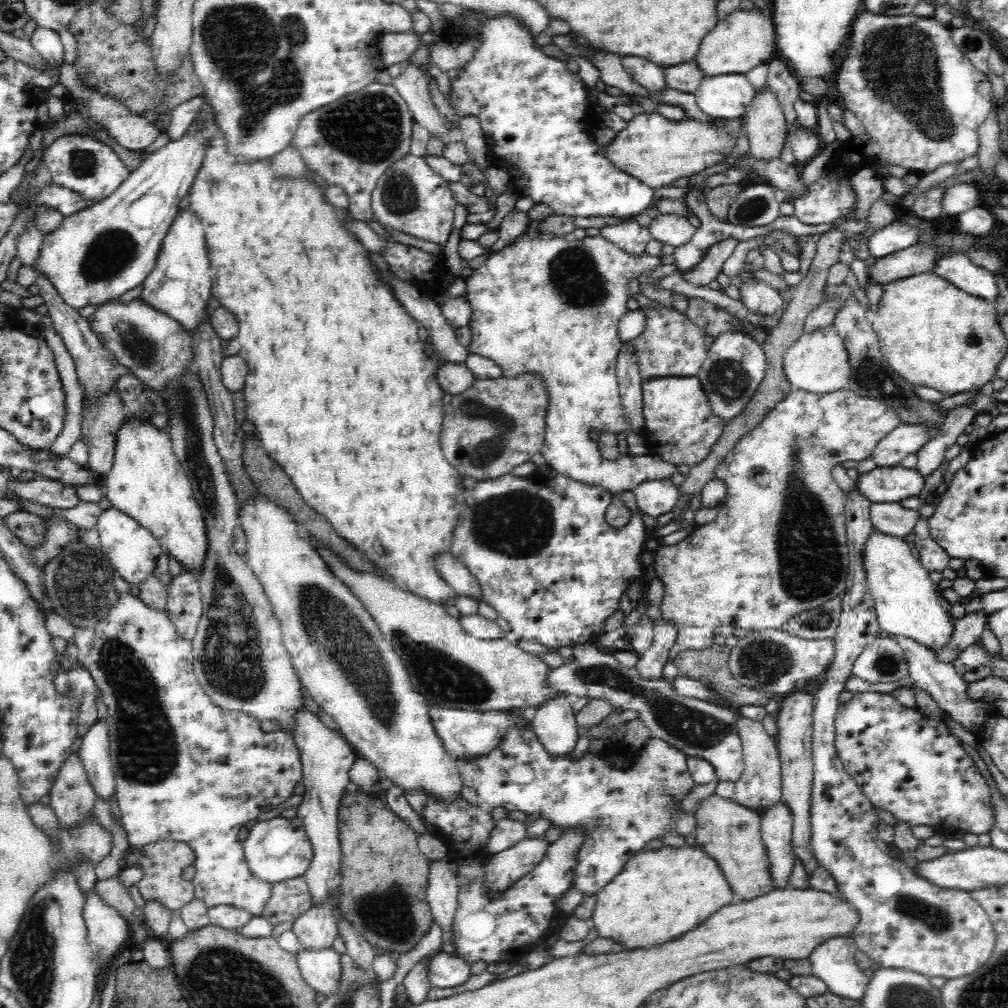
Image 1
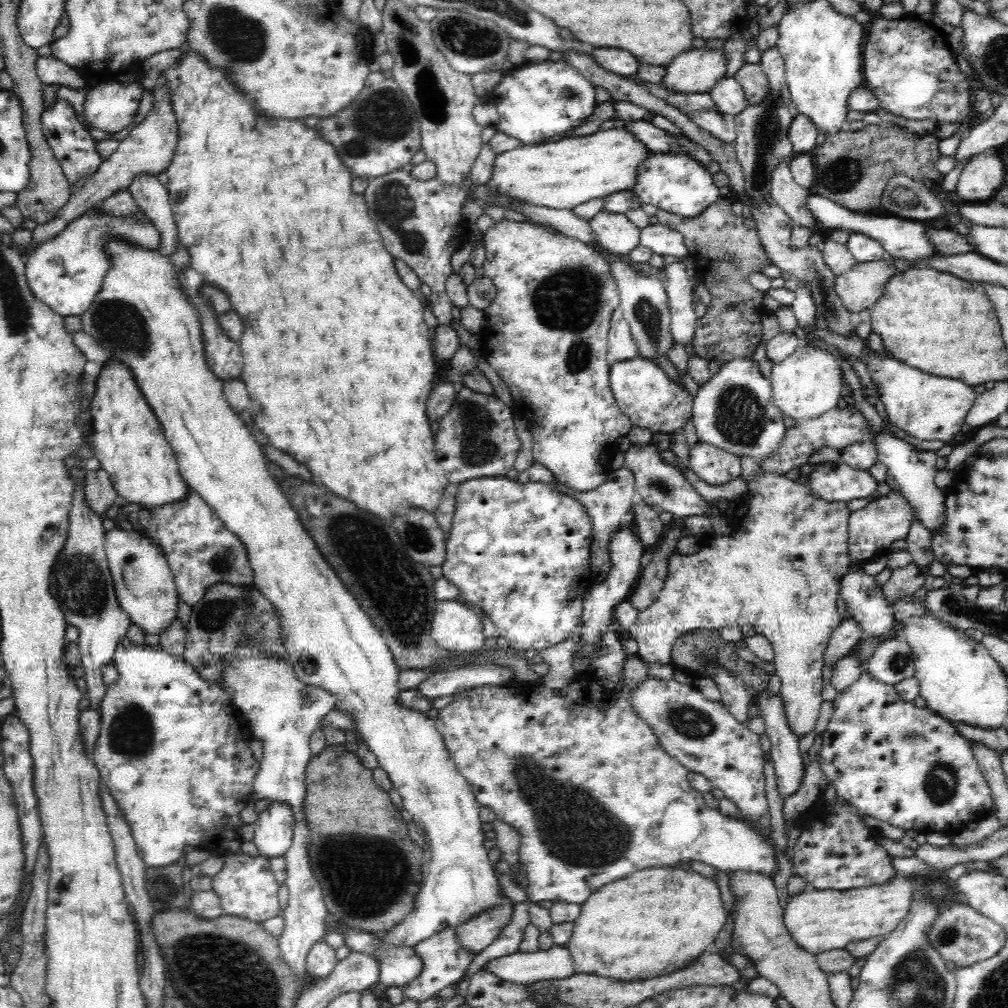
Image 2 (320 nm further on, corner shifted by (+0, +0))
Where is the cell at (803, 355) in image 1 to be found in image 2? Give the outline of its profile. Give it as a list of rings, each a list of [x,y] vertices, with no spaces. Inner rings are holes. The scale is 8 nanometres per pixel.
[[[797,346],[797,350],[782,362],[773,364],[769,384],[773,404],[784,417],[816,418],[834,409],[841,398],[841,364],[826,350],[813,346]]]

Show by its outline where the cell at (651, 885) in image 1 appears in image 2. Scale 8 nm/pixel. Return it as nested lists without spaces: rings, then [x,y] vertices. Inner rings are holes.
[[[656,867],[630,874],[630,876],[622,878],[621,880],[601,886],[595,893],[592,893],[591,896],[584,901],[584,904],[581,904],[578,918],[572,922],[572,937],[568,940],[565,948],[569,951],[568,953],[570,953],[570,959],[572,959],[572,965],[574,965],[574,973],[596,975],[627,983],[635,981],[636,979],[640,979],[641,981],[648,980],[678,971],[680,967],[684,966],[684,962],[692,962],[693,959],[699,958],[700,954],[708,951],[706,948],[710,948],[710,946],[722,939],[728,930],[729,921],[727,911],[724,909],[722,901],[720,901],[720,891],[718,891],[718,886],[715,882],[711,879],[704,878],[702,875],[692,870],[681,870],[676,867]]]

